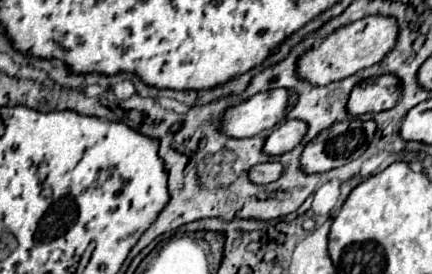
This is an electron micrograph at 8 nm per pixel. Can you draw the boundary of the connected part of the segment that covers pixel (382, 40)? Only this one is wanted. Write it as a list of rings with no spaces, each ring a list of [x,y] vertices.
[[[367,16],[363,20],[337,28],[317,48],[309,48],[305,54],[301,54],[297,58],[297,76],[313,86],[325,86],[343,80],[363,68],[381,62],[381,58],[385,58],[385,54],[393,50],[395,40],[397,40],[397,26],[393,26],[393,18]]]

